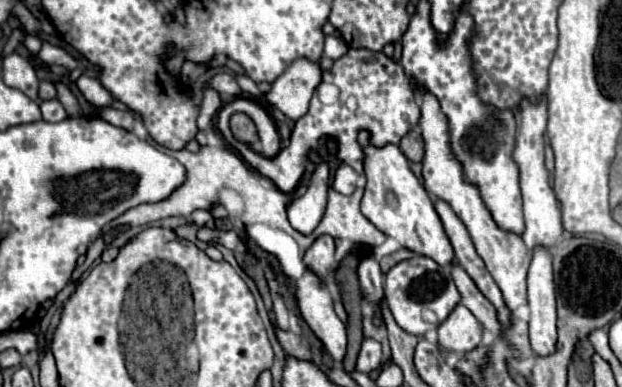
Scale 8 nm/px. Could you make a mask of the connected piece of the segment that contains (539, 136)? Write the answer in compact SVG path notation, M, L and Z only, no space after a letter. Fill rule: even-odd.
M545 97L537 103L531 105L527 101L521 101L521 111L517 117L517 135L515 135L515 151L513 151L513 159L519 167L519 183L521 183L521 195L523 195L523 215L525 215L525 231L521 235L521 239L525 241L529 253L535 247L545 247L545 249L553 249L553 245L557 245L559 237L563 235L563 227L561 227L561 209L559 203L553 195L553 189L549 185L549 173L545 169L543 163L543 145L545 145L545 127L547 127L547 109L545 109Z

